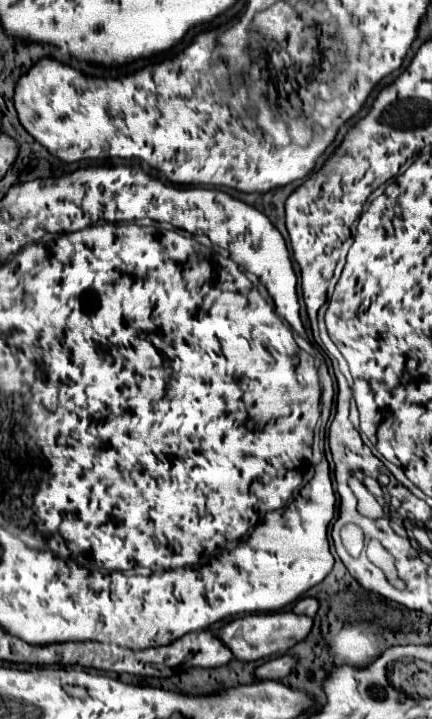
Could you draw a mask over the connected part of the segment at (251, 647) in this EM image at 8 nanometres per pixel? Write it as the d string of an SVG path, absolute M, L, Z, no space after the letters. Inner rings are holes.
M290 610L288 612L268 612L268 614L248 614L248 616L236 618L230 624L226 624L222 630L218 630L218 636L222 636L226 644L230 644L230 650L234 652L238 660L252 662L252 660L262 660L274 654L288 652L294 644L298 644L310 634L312 626L314 626L314 620L310 616L294 614Z

